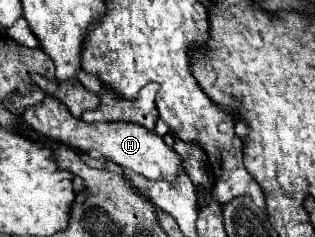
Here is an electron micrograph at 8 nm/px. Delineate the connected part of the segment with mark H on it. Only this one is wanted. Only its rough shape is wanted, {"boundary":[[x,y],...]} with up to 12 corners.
{"boundary":[[54,97],[22,115],[34,131],[150,181],[182,157],[136,123],[84,123]]}

